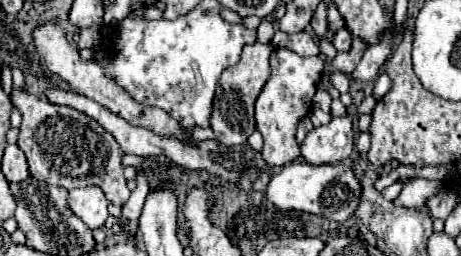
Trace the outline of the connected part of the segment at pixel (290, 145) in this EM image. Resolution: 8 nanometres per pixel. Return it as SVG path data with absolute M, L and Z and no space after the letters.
M287 48L271 52L271 78L263 86L255 102L255 126L263 136L261 156L269 166L283 166L299 158L299 142L295 140L297 124L311 110L317 82L323 76L323 60L319 56L299 56Z

